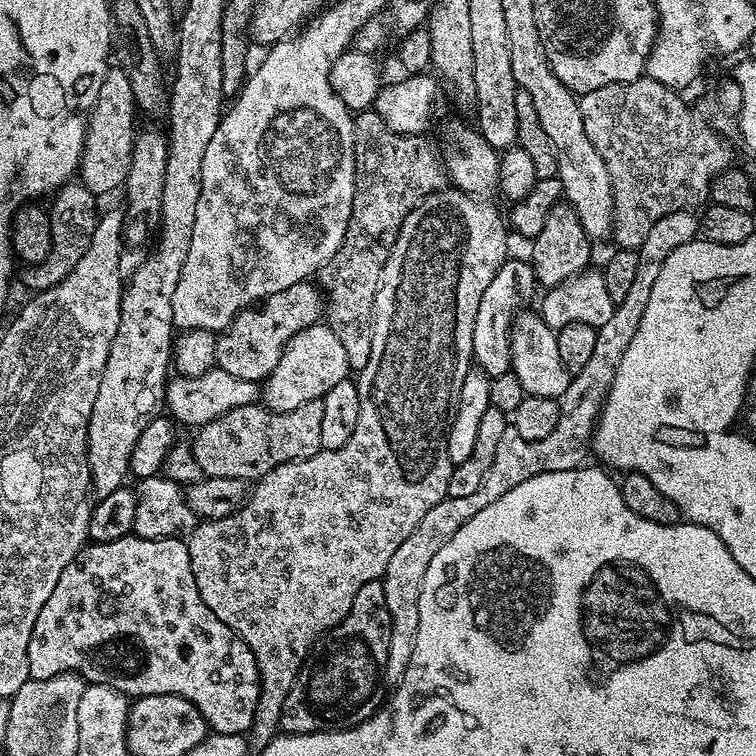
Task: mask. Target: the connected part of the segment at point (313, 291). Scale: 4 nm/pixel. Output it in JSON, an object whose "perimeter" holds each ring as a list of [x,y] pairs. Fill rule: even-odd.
{"perimeter":[[[315,283],[286,286],[286,290],[267,296],[259,307],[241,310],[231,324],[217,335],[215,367],[226,370],[226,374],[234,374],[234,378],[263,381],[274,366],[278,366],[278,358],[282,358],[284,348],[294,334],[321,323],[325,312],[326,301]]]}

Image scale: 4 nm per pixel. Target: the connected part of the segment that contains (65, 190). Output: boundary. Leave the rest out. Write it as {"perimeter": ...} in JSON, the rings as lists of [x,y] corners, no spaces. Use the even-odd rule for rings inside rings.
{"perimeter":[[[69,182],[59,189],[51,200],[49,224],[52,235],[52,252],[43,263],[27,269],[28,273],[25,274],[24,280],[32,287],[32,290],[43,290],[61,284],[70,274],[70,270],[74,270],[74,266],[78,266],[78,258],[82,258],[82,254],[86,254],[96,229],[98,196],[85,184]]]}

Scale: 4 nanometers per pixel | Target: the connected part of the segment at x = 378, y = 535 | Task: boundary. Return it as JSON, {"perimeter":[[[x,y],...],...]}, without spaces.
{"perimeter":[[[444,186],[442,193],[443,196],[440,200],[428,199],[427,203],[408,211],[408,217],[402,222],[390,258],[380,275],[380,285],[376,291],[376,303],[370,312],[370,343],[368,346],[370,362],[366,362],[366,366],[359,372],[358,379],[355,381],[358,392],[358,422],[352,436],[340,449],[321,450],[315,456],[305,460],[291,460],[274,470],[270,470],[263,478],[255,481],[248,499],[244,501],[244,505],[238,511],[232,512],[226,518],[197,523],[187,537],[190,566],[194,570],[194,582],[198,582],[198,594],[202,598],[202,602],[206,602],[206,606],[210,606],[210,610],[219,620],[226,622],[226,626],[230,626],[230,630],[234,630],[237,636],[244,639],[246,646],[254,654],[256,665],[260,671],[258,706],[254,710],[254,722],[246,733],[249,749],[253,753],[259,754],[281,731],[280,719],[282,718],[282,706],[286,706],[286,694],[290,694],[298,674],[305,671],[304,659],[307,658],[308,651],[315,646],[316,639],[323,632],[325,634],[331,633],[343,622],[350,606],[354,606],[354,594],[358,594],[358,590],[362,590],[362,586],[366,586],[366,582],[379,580],[383,577],[394,550],[398,550],[398,546],[402,546],[402,542],[406,542],[406,538],[410,538],[414,526],[418,526],[418,522],[422,522],[422,518],[426,518],[426,510],[438,506],[438,502],[448,495],[448,479],[454,465],[448,457],[448,444],[440,444],[440,448],[436,444],[440,440],[440,434],[428,434],[428,438],[434,440],[432,442],[434,446],[428,452],[428,460],[422,466],[422,468],[428,466],[428,470],[420,470],[422,472],[420,482],[414,486],[414,490],[410,490],[412,494],[408,494],[408,488],[412,488],[414,478],[402,470],[402,464],[398,464],[398,454],[388,452],[388,446],[386,446],[386,442],[378,430],[378,418],[374,414],[376,410],[370,406],[372,400],[376,398],[376,396],[370,396],[370,392],[398,392],[398,402],[406,402],[406,406],[412,402],[412,418],[418,420],[418,426],[420,426],[420,422],[424,422],[422,426],[424,428],[428,426],[426,430],[438,430],[432,426],[438,424],[436,420],[442,418],[442,412],[451,413],[453,411],[454,393],[457,391],[458,381],[462,376],[460,364],[469,363],[470,360],[472,327],[474,326],[474,318],[478,314],[478,302],[482,302],[482,294],[486,294],[486,286],[490,286],[496,269],[502,267],[505,260],[509,259],[509,233],[506,231],[505,221],[504,224],[500,221],[501,209],[499,207],[472,203],[472,200],[466,196],[457,195],[457,192],[454,192],[450,186]]]}

